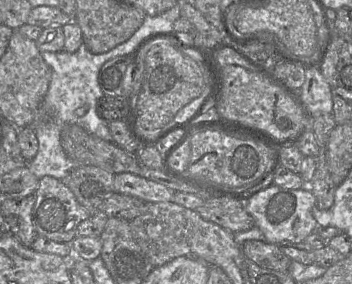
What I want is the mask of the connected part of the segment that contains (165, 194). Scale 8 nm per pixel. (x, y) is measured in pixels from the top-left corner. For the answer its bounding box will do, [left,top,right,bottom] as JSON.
[113,173,174,203]

